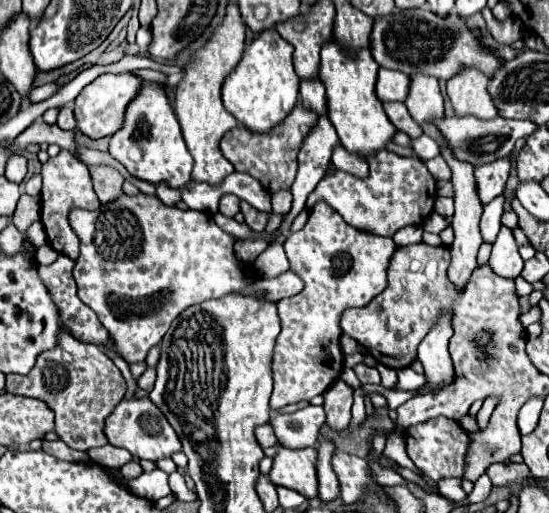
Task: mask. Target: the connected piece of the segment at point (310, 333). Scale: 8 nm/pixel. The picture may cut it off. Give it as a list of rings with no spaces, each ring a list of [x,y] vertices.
[[[317,203],[307,225],[291,233],[283,247],[291,269],[303,279],[305,287],[295,297],[285,297],[277,303],[283,329],[273,355],[273,411],[303,399],[309,401],[325,393],[339,379],[345,357],[341,351],[341,315],[349,307],[365,307],[387,287],[385,271],[395,251],[391,237],[361,233],[347,225],[327,203]]]

